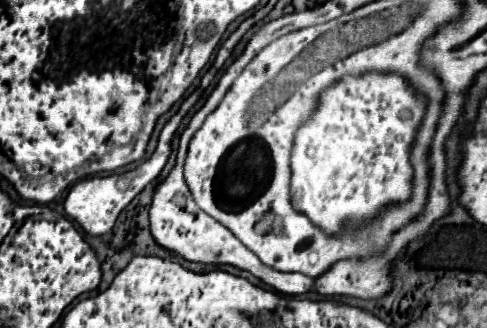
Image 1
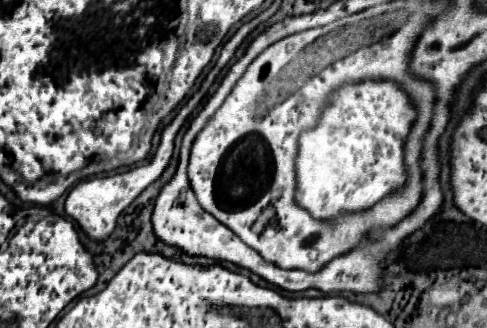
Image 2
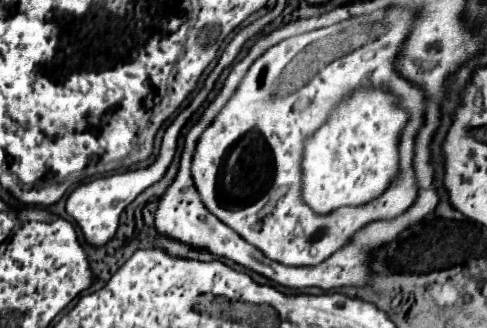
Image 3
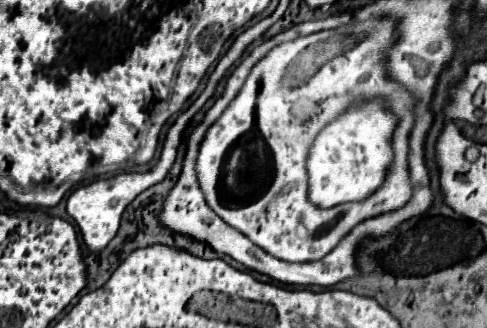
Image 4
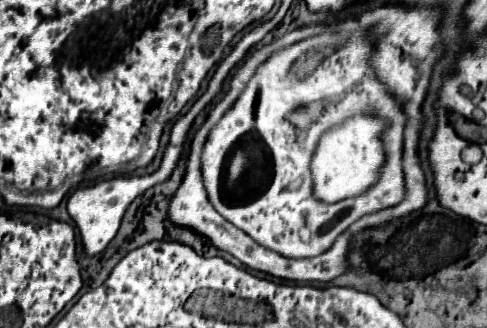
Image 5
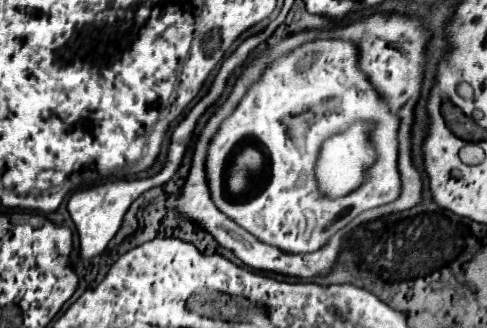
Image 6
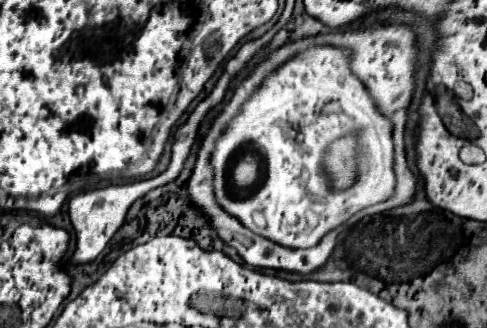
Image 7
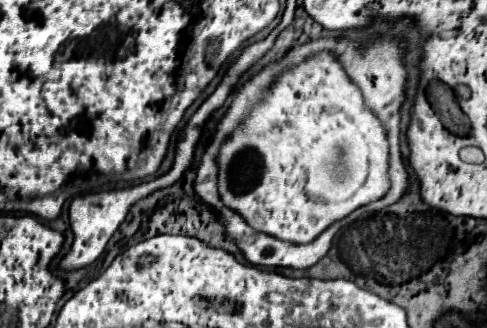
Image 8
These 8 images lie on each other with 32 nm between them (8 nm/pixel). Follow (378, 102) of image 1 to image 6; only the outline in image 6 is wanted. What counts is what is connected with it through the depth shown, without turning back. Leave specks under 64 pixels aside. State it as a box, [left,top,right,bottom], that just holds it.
[316,122,374,198]

